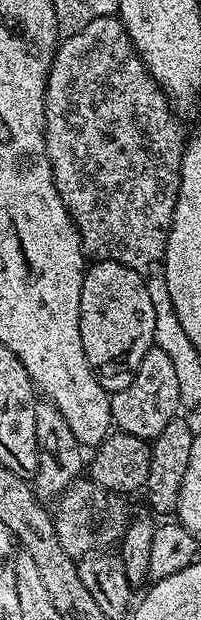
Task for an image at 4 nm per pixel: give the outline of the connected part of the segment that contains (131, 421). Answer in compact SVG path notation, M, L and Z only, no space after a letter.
M153 347L140 358L140 366L132 382L124 390L110 397L110 419L119 432L127 432L141 440L152 442L168 426L168 422L179 415L180 382L176 379L176 370L172 370L172 358L164 350Z

